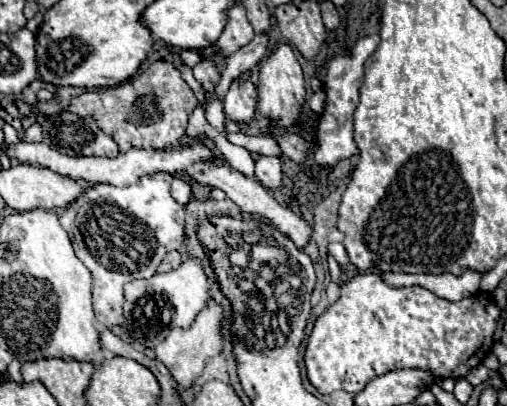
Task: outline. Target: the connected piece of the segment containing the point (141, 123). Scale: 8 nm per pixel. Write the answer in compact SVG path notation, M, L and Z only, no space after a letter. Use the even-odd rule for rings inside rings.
M157 60L143 74L137 74L119 86L89 90L71 98L67 110L79 116L93 116L101 130L117 142L119 152L127 152L129 148L177 146L179 138L185 134L187 118L193 114L197 104L197 98L181 78L179 70L167 60Z

